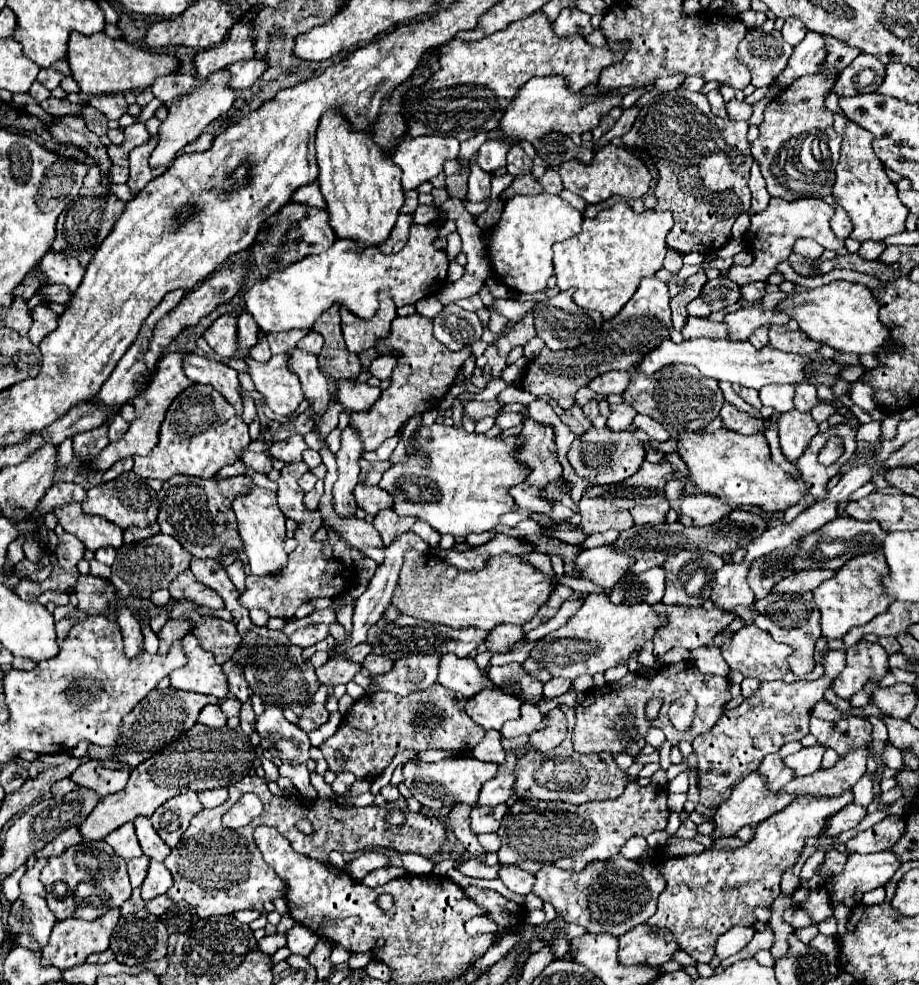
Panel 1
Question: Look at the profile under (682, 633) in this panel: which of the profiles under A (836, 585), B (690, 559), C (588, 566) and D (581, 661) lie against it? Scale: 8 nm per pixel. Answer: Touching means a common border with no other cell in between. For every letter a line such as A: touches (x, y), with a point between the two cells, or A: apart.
A: apart
B: touches (680, 606)
C: apart
D: touches (659, 625)

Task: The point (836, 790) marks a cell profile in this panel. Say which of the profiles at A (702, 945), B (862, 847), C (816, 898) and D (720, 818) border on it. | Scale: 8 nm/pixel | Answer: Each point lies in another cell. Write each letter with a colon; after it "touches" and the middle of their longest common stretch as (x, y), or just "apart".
A: touches (823, 797)
B: apart
C: apart
D: touches (787, 793)

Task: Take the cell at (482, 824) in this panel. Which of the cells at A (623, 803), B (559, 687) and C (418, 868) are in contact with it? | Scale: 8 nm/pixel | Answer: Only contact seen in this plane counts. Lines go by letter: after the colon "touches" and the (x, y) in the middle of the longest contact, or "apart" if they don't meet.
A: touches (501, 819)
B: apart
C: apart

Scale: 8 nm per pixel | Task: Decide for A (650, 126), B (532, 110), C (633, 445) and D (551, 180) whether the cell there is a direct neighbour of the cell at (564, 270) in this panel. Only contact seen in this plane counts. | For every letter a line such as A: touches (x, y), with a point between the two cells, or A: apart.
A: touches (673, 222)
B: apart
C: apart
D: apart

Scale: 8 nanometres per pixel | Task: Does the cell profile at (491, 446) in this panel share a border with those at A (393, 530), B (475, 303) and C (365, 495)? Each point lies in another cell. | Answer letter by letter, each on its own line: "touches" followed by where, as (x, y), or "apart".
A: touches (403, 516)
B: apart
C: touches (386, 493)

